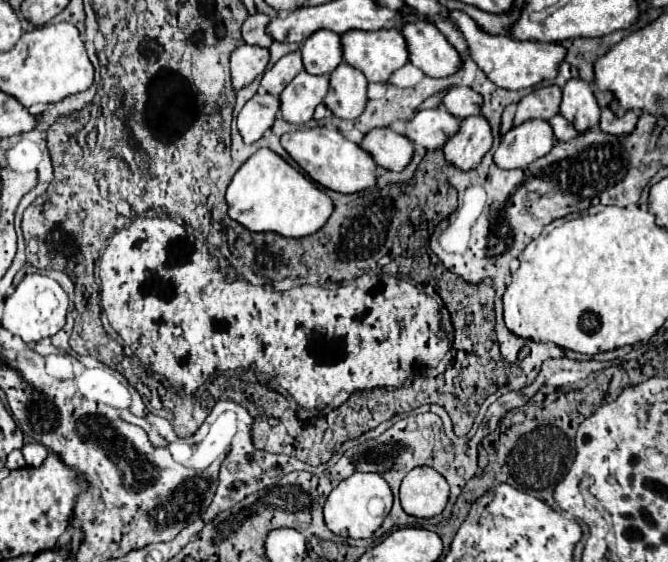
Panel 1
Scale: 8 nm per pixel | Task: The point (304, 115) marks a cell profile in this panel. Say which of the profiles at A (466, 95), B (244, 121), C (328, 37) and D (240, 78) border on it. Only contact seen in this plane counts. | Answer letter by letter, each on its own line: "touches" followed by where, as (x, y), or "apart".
A: apart
B: touches (279, 105)
C: touches (314, 74)
D: apart

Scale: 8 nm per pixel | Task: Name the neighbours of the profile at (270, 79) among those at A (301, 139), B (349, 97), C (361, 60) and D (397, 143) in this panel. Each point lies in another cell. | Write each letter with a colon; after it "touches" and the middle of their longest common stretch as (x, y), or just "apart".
A: apart
B: apart
C: apart
D: apart

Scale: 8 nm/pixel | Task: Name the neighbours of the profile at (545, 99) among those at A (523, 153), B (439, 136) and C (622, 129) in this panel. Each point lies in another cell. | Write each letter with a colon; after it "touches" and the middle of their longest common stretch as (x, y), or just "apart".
A: touches (531, 120)
B: apart
C: apart

